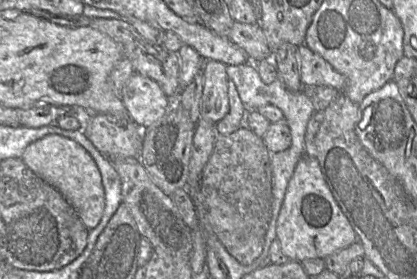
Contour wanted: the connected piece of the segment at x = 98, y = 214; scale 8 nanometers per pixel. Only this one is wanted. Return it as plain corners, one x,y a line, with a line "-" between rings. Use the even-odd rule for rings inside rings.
48,134
31,142
21,159
34,174
54,187
72,205
89,231
99,224
105,207
101,174
94,159
80,144
60,135

